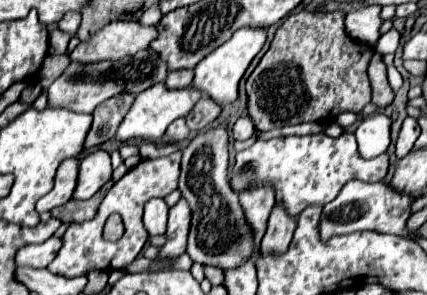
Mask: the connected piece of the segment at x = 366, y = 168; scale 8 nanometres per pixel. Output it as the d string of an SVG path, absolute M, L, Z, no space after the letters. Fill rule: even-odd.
M328 134L284 136L272 140L256 140L250 148L236 154L232 168L232 190L244 192L256 186L270 186L280 204L292 218L298 218L308 206L322 206L338 196L342 186L350 180L378 182L388 172L388 154L366 160L358 154L354 134L332 138Z

